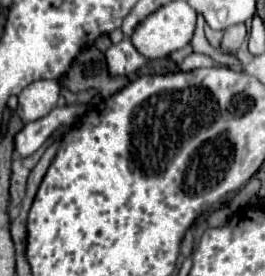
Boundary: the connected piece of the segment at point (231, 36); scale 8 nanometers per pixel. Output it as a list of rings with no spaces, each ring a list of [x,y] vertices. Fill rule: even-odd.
[[[245,24],[231,26],[229,30],[223,32],[223,38],[221,38],[221,52],[223,52],[223,54],[235,52],[235,50],[243,44],[245,38],[247,38],[247,28],[245,28]]]

